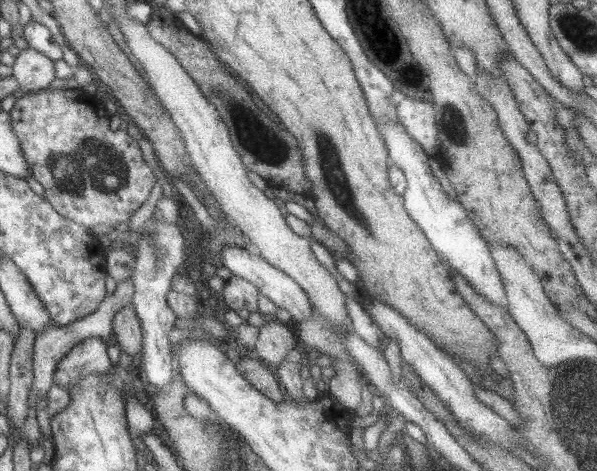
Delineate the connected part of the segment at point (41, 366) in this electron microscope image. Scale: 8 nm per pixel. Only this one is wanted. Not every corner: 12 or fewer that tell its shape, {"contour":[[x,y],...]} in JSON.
{"contour":[[134,279],[117,283],[95,312],[49,325],[33,349],[35,397],[54,385],[58,362],[88,337],[109,340],[115,313],[134,297]]}

